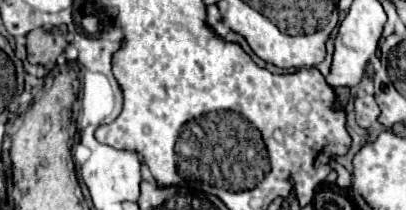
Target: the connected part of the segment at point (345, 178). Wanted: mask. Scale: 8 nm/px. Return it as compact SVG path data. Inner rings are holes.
M331 158L331 168L337 172L337 186L349 188L351 186L351 174L335 158Z

